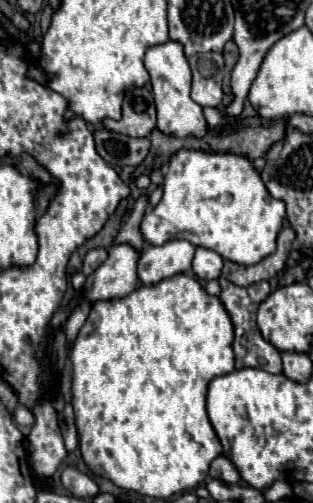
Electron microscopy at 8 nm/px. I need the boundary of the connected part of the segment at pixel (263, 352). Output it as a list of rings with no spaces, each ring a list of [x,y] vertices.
[[[224,277],[218,279],[220,281],[220,301],[224,305],[224,309],[228,311],[232,325],[234,325],[234,355],[236,355],[236,369],[244,369],[244,367],[256,367],[256,369],[266,369],[268,373],[282,373],[282,359],[280,359],[280,351],[276,347],[272,347],[272,343],[264,341],[264,337],[260,335],[260,329],[256,325],[256,311],[258,305],[270,295],[270,287],[268,281],[260,281],[254,283],[250,287],[238,287],[230,281],[226,281]]]

